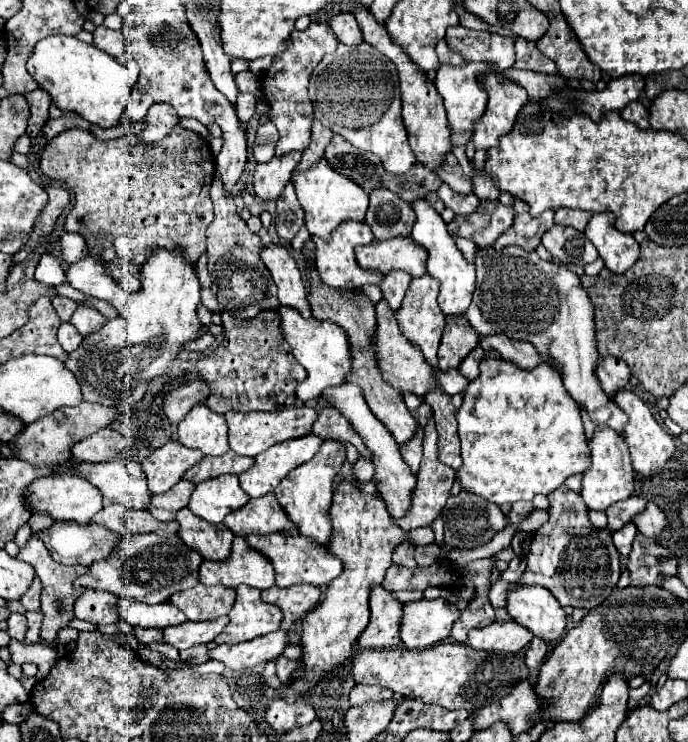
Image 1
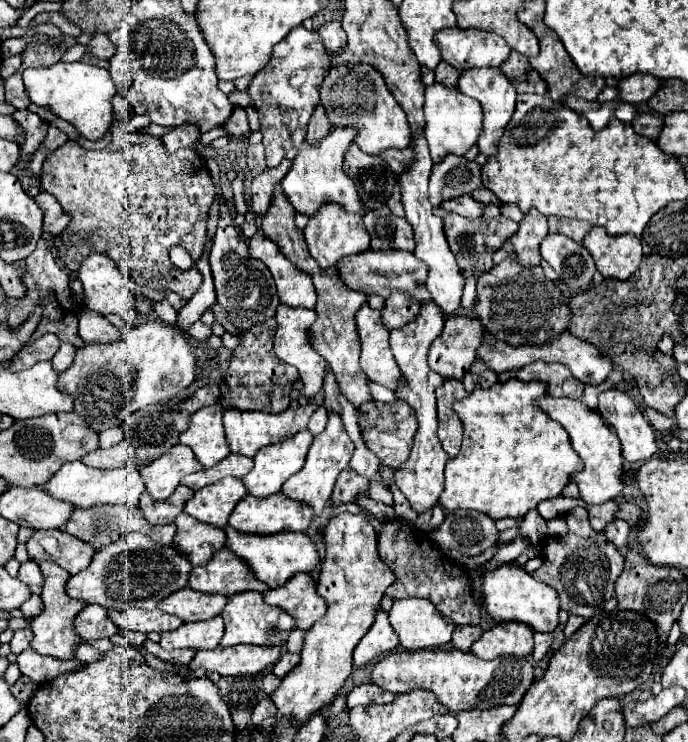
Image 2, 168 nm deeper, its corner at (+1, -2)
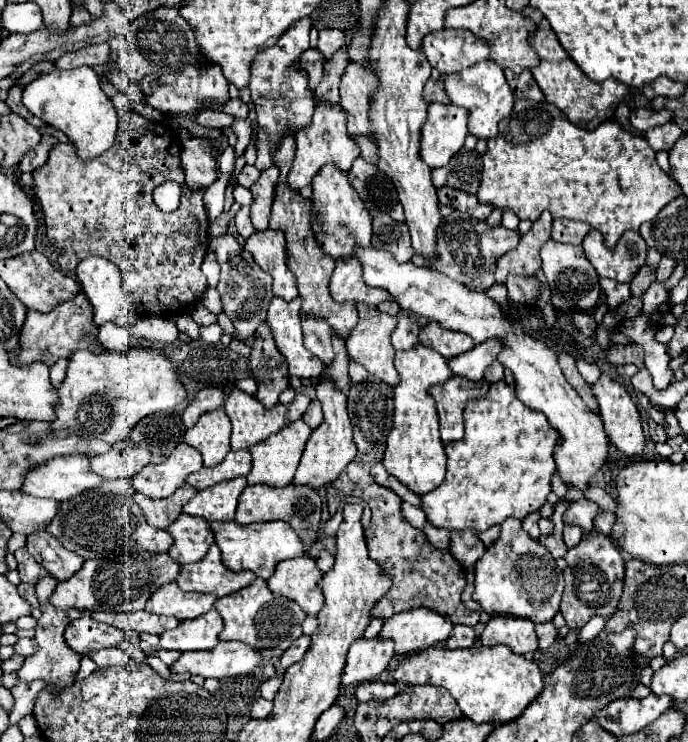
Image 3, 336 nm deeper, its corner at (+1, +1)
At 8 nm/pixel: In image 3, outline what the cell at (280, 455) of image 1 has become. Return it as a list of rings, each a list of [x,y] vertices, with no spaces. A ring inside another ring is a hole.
[[[294,421],[294,423],[288,423],[286,427],[282,427],[276,435],[270,435],[266,437],[264,441],[256,443],[250,447],[250,453],[252,453],[252,469],[248,473],[248,483],[250,485],[256,485],[256,483],[266,483],[266,485],[272,485],[272,487],[284,487],[284,485],[290,485],[292,479],[294,479],[294,473],[296,473],[296,467],[298,467],[298,461],[302,457],[302,451],[304,451],[304,445],[310,437],[312,429],[302,421]]]

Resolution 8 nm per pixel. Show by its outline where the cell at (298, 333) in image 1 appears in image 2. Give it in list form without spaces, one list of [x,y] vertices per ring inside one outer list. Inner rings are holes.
[[[280,304],[278,310],[276,310],[276,320],[278,320],[278,330],[276,330],[276,336],[274,336],[274,352],[280,360],[292,364],[298,368],[300,372],[300,378],[302,378],[302,390],[294,390],[290,394],[292,400],[298,400],[298,398],[308,398],[312,400],[320,390],[322,390],[322,382],[324,382],[324,376],[326,376],[326,360],[314,352],[312,344],[310,344],[310,336],[308,336],[308,330],[312,326],[312,320],[316,320],[316,312],[314,310],[302,310],[302,308],[290,308],[290,306],[284,306]]]

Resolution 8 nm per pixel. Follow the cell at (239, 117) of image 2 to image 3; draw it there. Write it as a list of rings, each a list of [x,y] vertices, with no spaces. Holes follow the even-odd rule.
[[[202,111],[196,115],[194,119],[198,125],[202,127],[210,127],[210,129],[222,129],[222,127],[228,127],[234,117],[232,115],[226,115],[226,113],[218,113],[218,111]]]

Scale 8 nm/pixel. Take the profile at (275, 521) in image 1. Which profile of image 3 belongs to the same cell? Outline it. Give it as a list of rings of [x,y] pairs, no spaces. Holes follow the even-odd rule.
[[[248,485],[240,495],[236,521],[242,525],[258,523],[258,521],[286,521],[292,525],[296,535],[304,545],[312,545],[320,537],[320,521],[322,521],[322,499],[316,489],[308,485],[286,485],[286,487],[270,487],[270,485]]]

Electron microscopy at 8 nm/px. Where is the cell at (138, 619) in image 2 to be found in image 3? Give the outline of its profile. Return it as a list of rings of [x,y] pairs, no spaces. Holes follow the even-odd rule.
[[[96,611],[90,613],[90,617],[94,621],[106,623],[106,625],[114,625],[123,632],[136,631],[137,633],[156,633],[162,635],[168,629],[178,627],[178,619],[176,617],[164,617],[164,615],[154,615],[148,611],[136,611],[136,613],[108,613],[108,611]]]

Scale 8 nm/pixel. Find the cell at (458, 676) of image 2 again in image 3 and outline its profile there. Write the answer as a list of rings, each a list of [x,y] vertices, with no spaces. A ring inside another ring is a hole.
[[[474,645],[470,649],[424,649],[412,657],[406,657],[396,667],[394,679],[408,685],[446,687],[458,701],[462,713],[474,723],[510,723],[518,719],[544,689],[538,665],[528,657],[516,655],[506,645]]]

